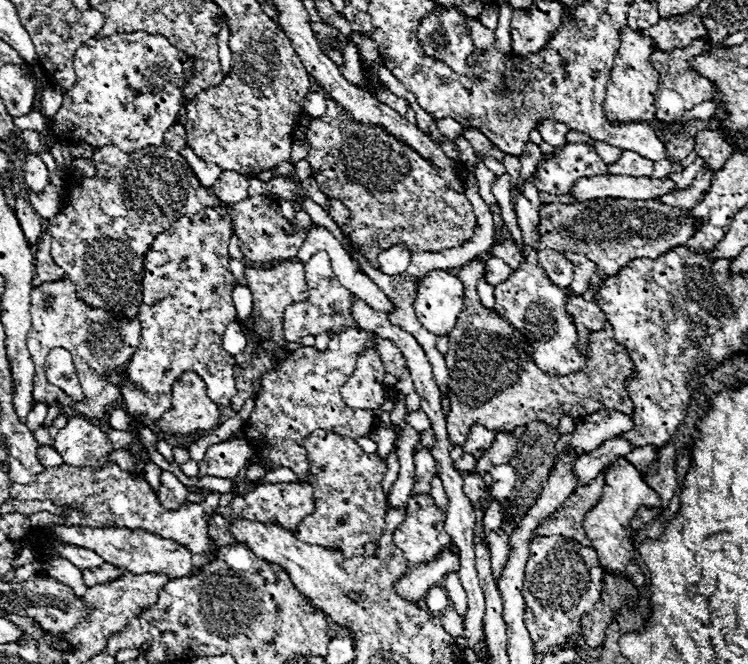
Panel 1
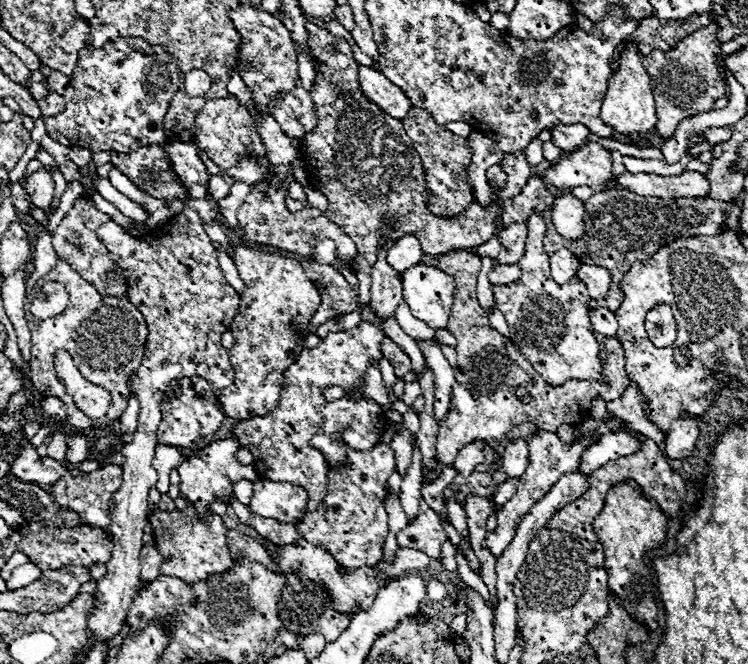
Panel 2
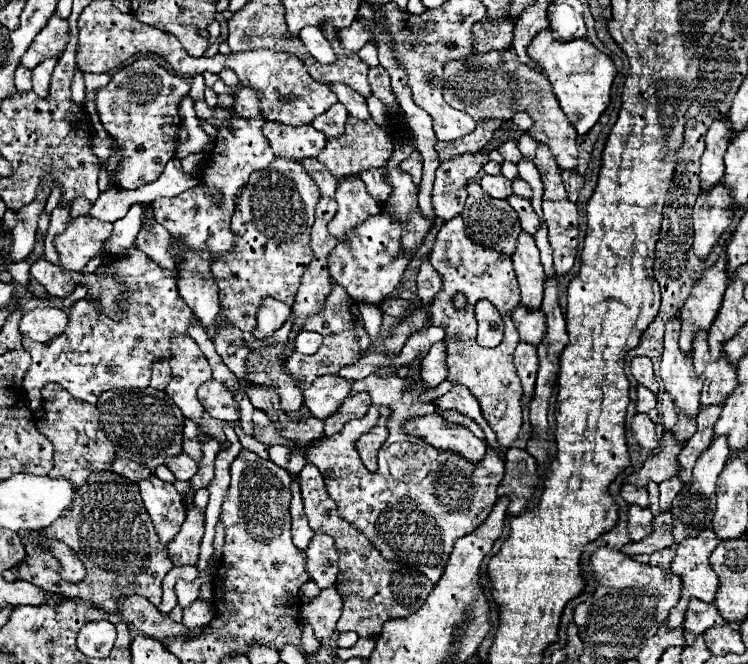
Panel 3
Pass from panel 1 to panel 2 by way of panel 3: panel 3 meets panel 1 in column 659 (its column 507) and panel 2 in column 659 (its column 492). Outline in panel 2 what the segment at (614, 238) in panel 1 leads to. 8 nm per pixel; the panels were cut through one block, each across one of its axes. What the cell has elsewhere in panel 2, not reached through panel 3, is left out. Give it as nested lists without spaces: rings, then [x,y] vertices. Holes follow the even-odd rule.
[[[616,188],[616,192],[592,194],[592,198],[584,202],[584,210],[586,210],[584,236],[580,236],[578,240],[570,240],[556,232],[552,224],[552,208],[546,208],[542,212],[548,228],[544,238],[544,248],[548,254],[566,248],[584,264],[604,266],[612,276],[608,296],[603,300],[591,299],[588,305],[590,309],[604,307],[612,312],[616,312],[624,296],[623,292],[618,290],[618,284],[636,260],[648,260],[662,246],[684,236],[716,236],[722,232],[724,218],[728,216],[728,204],[722,200],[704,200],[704,198],[652,200],[652,196],[650,198],[632,196],[632,192],[624,192],[620,188]]]

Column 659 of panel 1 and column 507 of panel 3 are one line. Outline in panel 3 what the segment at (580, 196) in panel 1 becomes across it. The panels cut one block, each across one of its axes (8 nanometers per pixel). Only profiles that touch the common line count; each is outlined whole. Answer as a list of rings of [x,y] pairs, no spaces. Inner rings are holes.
[[[484,174],[482,180],[480,180],[480,186],[482,186],[482,190],[484,190],[488,196],[492,196],[492,198],[504,200],[504,198],[508,198],[508,196],[512,194],[512,182],[510,182],[508,178],[504,178],[502,174],[498,174],[498,176]]]

